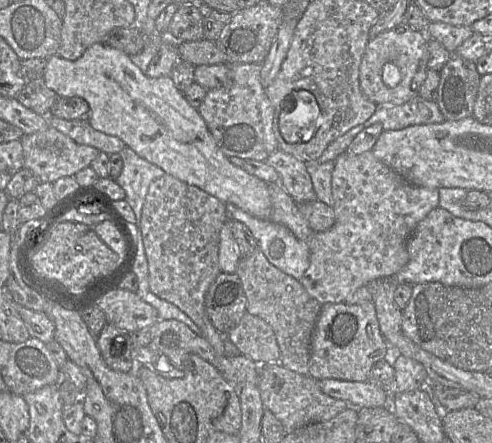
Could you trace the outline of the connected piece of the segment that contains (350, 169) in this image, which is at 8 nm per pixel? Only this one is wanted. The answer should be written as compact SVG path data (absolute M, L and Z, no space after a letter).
M371 150L358 155L349 154L346 151L340 154L334 160L331 186L335 223L326 231L315 232L308 240L310 265L300 279L301 284L304 286L308 294L318 300L322 305L325 303L345 303L347 297L353 294L358 288L366 286L371 282L376 282L377 280L395 278L395 275L409 262L409 254L406 245L411 233L414 231L417 224L423 220L430 211L439 206L438 189L419 187L409 183L397 172L376 159Z

